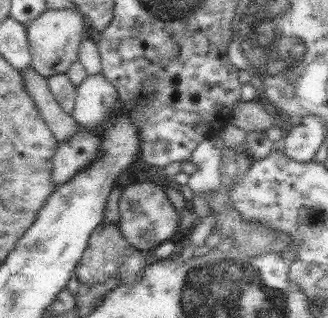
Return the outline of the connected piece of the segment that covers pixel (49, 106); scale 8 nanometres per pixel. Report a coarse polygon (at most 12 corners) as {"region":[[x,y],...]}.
{"region":[[32,65],[21,69],[26,92],[58,143],[79,131],[63,112],[47,79]]}

